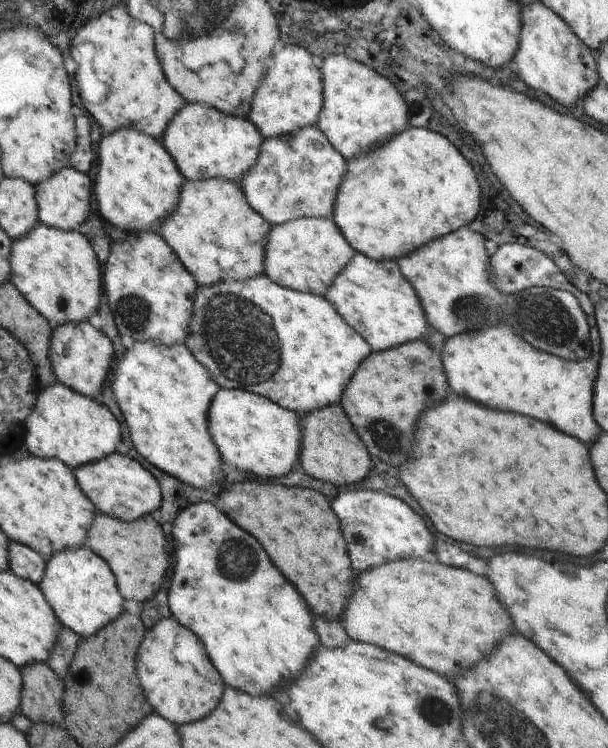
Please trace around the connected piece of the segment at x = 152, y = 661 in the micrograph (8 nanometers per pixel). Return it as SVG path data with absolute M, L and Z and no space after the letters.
M174 616L158 620L149 630L137 648L137 675L148 702L153 706L154 713L179 726L185 722L200 720L208 716L220 701L224 692L225 682L216 667L210 662L203 642L184 626L180 625Z

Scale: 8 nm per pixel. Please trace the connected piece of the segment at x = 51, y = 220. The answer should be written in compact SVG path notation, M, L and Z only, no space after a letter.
M71 166L61 168L47 181L34 185L39 222L61 231L76 231L90 214L90 199L94 185L87 174Z

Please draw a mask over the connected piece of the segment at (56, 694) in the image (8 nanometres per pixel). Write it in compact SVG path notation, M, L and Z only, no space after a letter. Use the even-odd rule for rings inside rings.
M47 663L24 665L19 671L23 680L19 713L34 723L56 722L63 727L59 717L65 689L62 679Z

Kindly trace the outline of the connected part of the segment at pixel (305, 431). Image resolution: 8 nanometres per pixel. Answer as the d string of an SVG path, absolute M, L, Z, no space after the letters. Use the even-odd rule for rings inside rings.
M331 404L311 413L298 413L298 416L303 438L297 468L312 478L332 482L338 488L356 486L370 474L372 456L340 404Z

